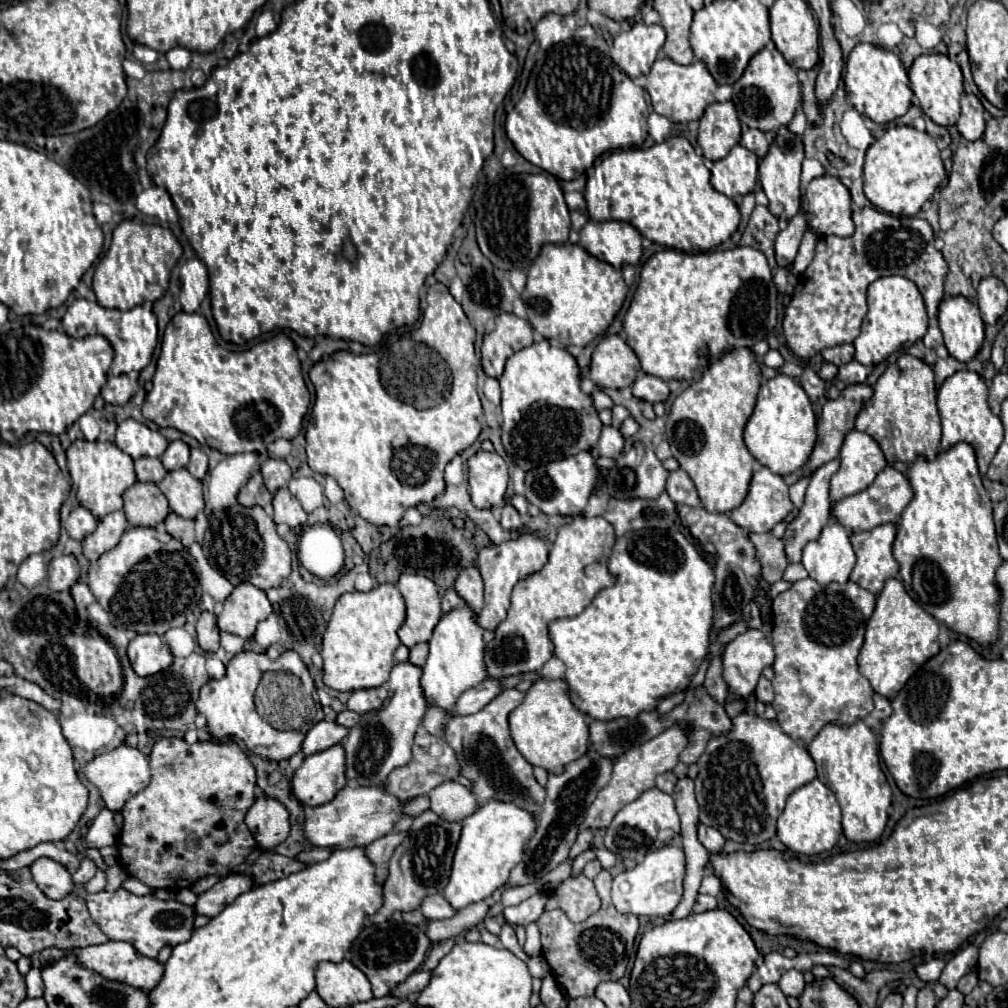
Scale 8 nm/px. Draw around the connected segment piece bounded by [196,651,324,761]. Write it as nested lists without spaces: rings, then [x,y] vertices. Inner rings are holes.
[[[242,651],[238,655],[232,657],[232,661],[226,667],[226,675],[222,679],[210,679],[206,685],[202,685],[200,689],[200,699],[196,703],[198,713],[202,713],[208,721],[208,731],[214,739],[222,739],[222,737],[238,737],[244,741],[244,745],[270,761],[282,761],[282,759],[290,759],[294,753],[300,751],[302,741],[304,741],[304,734],[317,722],[324,719],[324,712],[322,706],[316,697],[316,687],[308,667],[302,663],[302,659],[298,657],[298,653],[294,651],[284,651],[278,659],[270,659],[266,653],[252,653],[252,651]],[[264,671],[290,671],[296,677],[302,679],[302,683],[306,685],[306,691],[314,691],[313,697],[316,702],[316,715],[314,719],[300,730],[300,731],[278,731],[272,725],[268,725],[254,707],[254,691],[256,691],[256,683],[260,681]]]

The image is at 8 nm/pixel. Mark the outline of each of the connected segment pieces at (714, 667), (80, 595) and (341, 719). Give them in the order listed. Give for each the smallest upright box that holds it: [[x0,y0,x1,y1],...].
[[704,657,728,705],[72,581,94,609],[336,709,360,729]]

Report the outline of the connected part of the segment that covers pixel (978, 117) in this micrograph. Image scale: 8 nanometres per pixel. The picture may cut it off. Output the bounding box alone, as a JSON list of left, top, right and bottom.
[956,95,984,141]

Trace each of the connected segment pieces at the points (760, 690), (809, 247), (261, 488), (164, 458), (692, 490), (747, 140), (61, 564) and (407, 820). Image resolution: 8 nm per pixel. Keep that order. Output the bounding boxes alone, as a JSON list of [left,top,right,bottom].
[[756,675,774,703],[790,229,816,275],[238,473,272,507],[160,441,190,471],[666,469,700,507],[740,127,768,159],[48,555,80,591],[366,815,412,881]]

